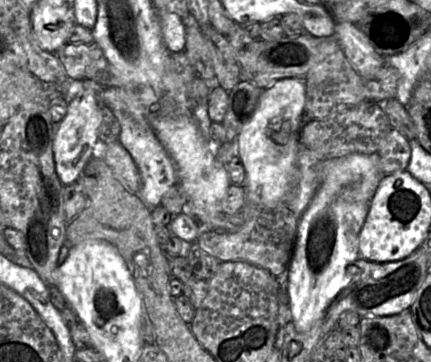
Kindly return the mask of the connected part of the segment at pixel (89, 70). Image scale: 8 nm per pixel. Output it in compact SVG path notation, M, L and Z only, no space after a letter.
M67 43L55 53L63 65L66 74L75 82L92 79L98 73L104 73L108 63L102 50L95 43Z

